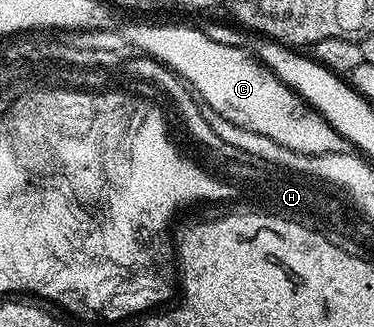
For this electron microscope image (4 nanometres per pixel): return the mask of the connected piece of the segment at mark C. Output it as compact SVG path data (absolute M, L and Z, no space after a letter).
M127 26L124 30L119 29L74 30L70 34L61 32L57 35L57 42L63 48L73 45L75 48L93 48L94 51L110 51L115 54L155 59L170 67L198 95L202 105L213 108L213 112L225 116L225 120L237 124L237 128L249 128L249 132L269 136L269 140L277 140L277 144L285 144L289 148L299 146L299 138L291 138L291 130L287 130L287 122L291 122L291 118L287 118L287 102L291 102L291 98L287 98L287 92L290 87L270 68L263 65L254 53L246 54L246 49L218 43L211 40L202 29L194 30L191 26Z

